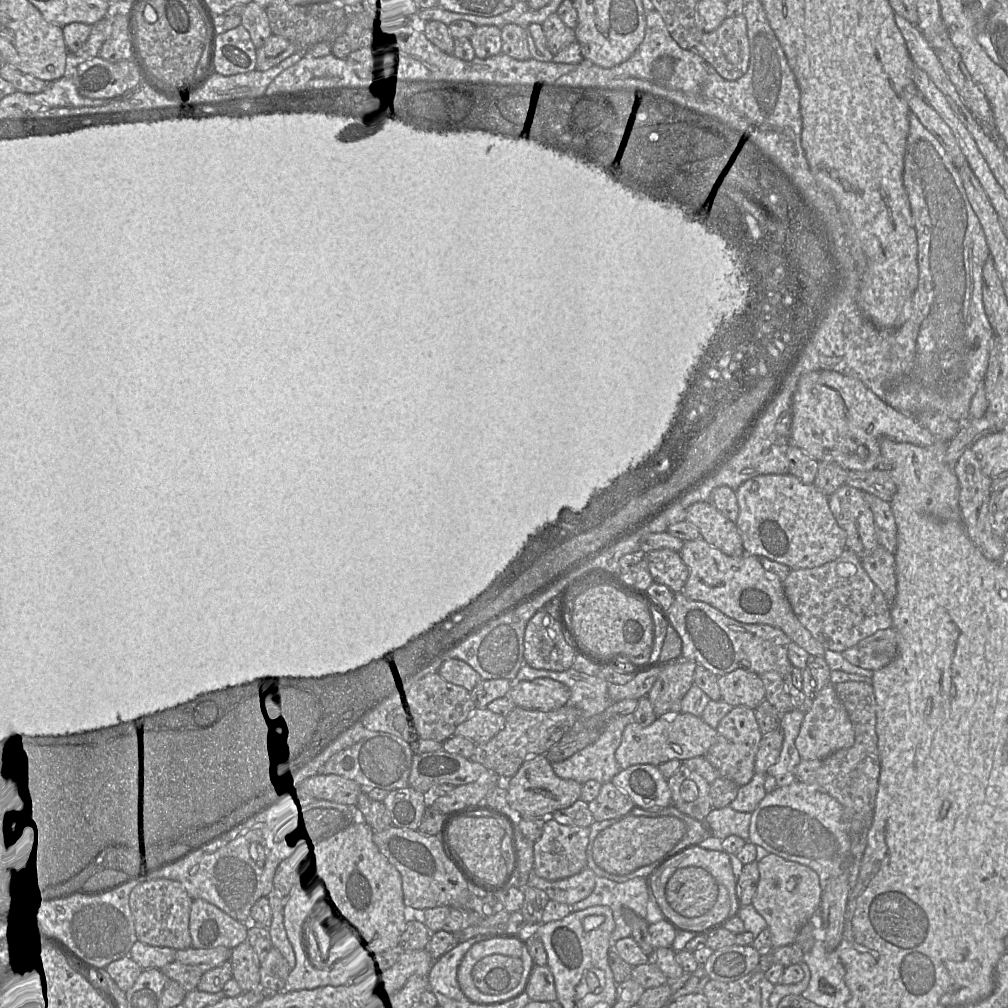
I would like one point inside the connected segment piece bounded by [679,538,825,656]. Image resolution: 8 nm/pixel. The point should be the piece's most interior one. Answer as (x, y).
(738, 586)

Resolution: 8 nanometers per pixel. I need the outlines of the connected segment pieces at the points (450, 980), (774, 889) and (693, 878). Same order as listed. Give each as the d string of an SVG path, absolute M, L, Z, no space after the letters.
M481 936L458 943L454 948L434 961L426 976L428 988L431 991L437 991L456 1001L468 1001L458 985L457 970L462 959L479 937Z
M769 853L758 861L759 883L752 905L765 919L772 938L772 948L794 943L800 929L817 915L821 902L818 874L810 867Z
M696 866L674 872L665 889L666 900L673 910L684 917L707 913L718 897L718 883L705 869Z

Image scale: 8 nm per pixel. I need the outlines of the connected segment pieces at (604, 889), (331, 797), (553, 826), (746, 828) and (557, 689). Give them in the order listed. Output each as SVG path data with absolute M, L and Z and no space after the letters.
M597 877L595 888L585 899L573 904L572 911L580 911L592 906L607 906L611 909L615 928L610 937L610 946L617 941L631 936L631 927L623 917L624 909L632 909L644 918L649 900L648 882L643 877L624 882L615 882L607 878Z
M334 774L315 776L308 785L316 799L355 807L362 792L356 782Z
M552 817L544 821L541 837L534 842L534 872L547 880L555 881L573 876L587 867L589 827L558 823Z
M730 806L713 808L704 819L709 833L723 840L727 836L736 835L749 840L751 813L739 812Z
M537 678L513 682L507 697L524 709L551 711L568 704L570 689L551 678Z

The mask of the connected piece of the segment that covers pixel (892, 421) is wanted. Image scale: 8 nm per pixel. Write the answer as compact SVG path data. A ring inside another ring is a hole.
M835 371L803 374L793 397L792 445L817 462L833 462L847 471L876 467L882 437L930 446L935 437L913 418L886 404L860 380Z

